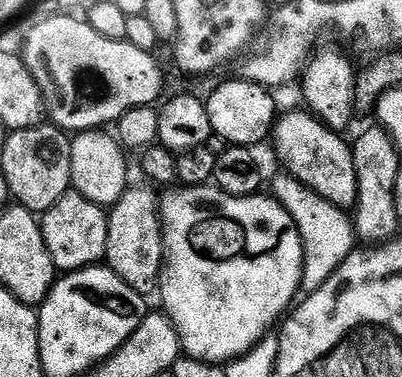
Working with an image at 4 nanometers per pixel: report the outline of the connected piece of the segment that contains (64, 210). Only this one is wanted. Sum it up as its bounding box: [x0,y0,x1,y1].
[41,191,108,274]

